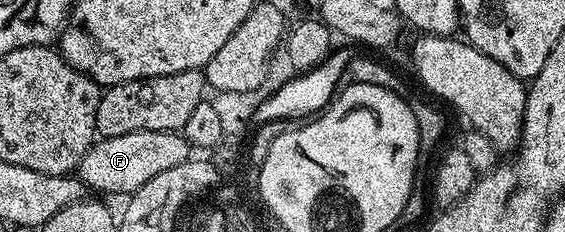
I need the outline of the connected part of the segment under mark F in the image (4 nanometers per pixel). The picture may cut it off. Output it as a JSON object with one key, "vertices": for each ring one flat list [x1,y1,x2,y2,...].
{"vertices":[[133,130,133,134,117,134,96,139,91,149,81,158,77,175,88,189,108,192,111,196,126,197,136,192,145,182,156,178,171,167,192,159,193,149,187,143,182,131]]}

